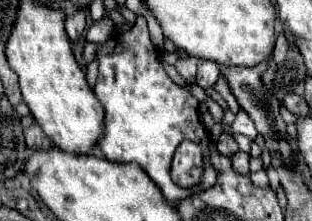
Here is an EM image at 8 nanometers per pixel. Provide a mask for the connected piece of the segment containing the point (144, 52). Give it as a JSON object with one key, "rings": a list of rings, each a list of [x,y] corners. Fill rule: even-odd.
{"rings":[[[138,17],[130,31],[112,35],[112,55],[110,45],[106,45],[104,53],[102,45],[86,43],[84,57],[88,63],[94,59],[100,63],[100,75],[96,79],[94,93],[106,109],[106,133],[98,145],[104,157],[118,163],[138,163],[172,205],[178,203],[178,199],[194,195],[190,193],[194,189],[182,189],[170,179],[170,163],[176,147],[184,139],[198,141],[210,159],[208,147],[212,139],[200,121],[198,99],[190,91],[178,87],[160,65],[156,47],[150,41],[146,19]]]}

